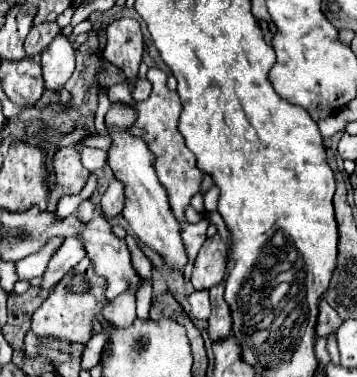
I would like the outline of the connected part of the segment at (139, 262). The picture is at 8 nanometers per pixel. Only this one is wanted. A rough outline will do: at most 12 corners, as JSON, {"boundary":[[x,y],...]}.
{"boundary":[[132,235],[126,245],[132,253],[132,265],[138,275],[150,279],[152,263],[138,247]]}

